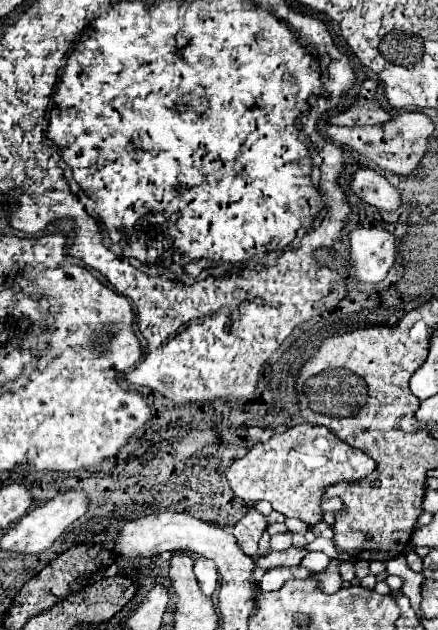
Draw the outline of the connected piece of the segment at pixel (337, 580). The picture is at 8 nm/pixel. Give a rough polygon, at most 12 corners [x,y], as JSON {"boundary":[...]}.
{"boundary":[[333,558],[323,572],[311,578],[325,592],[337,592],[343,584],[339,566]]}

